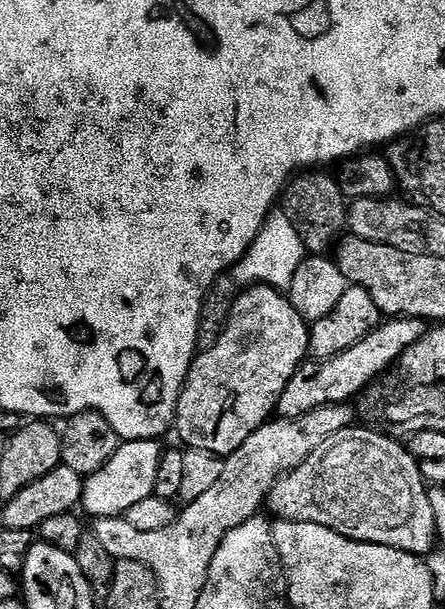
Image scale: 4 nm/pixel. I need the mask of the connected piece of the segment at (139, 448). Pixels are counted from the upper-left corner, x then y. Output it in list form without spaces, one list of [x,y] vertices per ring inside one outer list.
[[[127,440],[119,443],[116,454],[108,458],[108,462],[96,470],[96,474],[85,477],[82,485],[81,511],[87,517],[125,516],[136,502],[154,495],[156,486],[156,470],[160,468],[160,460],[164,448],[158,440]]]

